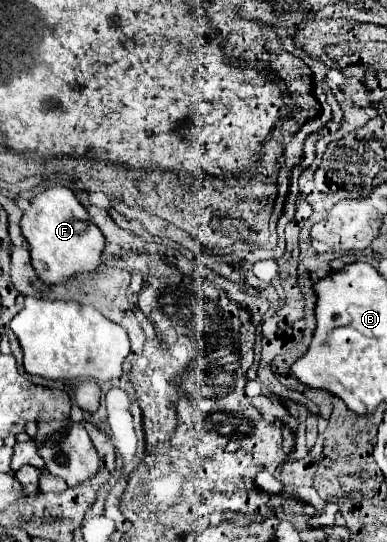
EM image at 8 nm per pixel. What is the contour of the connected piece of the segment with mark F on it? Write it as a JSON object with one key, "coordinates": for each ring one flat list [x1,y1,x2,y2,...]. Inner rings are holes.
{"coordinates":[[50,186,40,192,20,222,22,234,28,240,32,266,42,282,60,284,80,272,90,272,100,264,104,236,90,220,84,206,76,200,74,192,64,186]]}

